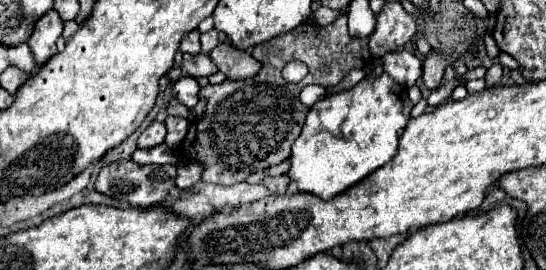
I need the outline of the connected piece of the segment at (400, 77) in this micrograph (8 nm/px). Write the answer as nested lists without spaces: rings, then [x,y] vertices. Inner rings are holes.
[[[397,50],[382,58],[384,72],[387,72],[401,86],[415,86],[421,78],[421,60],[407,50]]]

